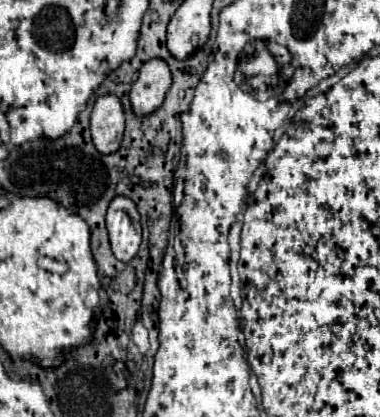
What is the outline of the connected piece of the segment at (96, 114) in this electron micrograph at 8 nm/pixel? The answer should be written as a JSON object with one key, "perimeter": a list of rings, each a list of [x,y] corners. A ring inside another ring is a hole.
{"perimeter":[[[103,95],[91,111],[91,137],[101,155],[115,153],[121,147],[125,117],[121,101],[115,95]]]}

